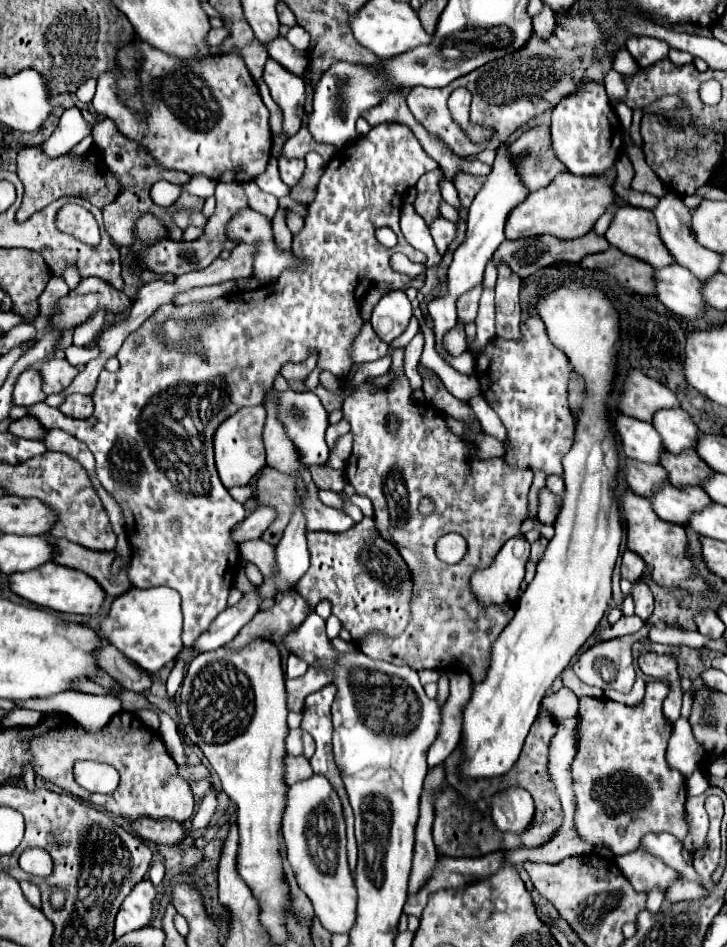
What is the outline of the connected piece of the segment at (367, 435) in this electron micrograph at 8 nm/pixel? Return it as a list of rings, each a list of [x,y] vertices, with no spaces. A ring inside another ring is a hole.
[[[396,347],[392,349],[392,383],[388,387],[376,389],[376,385],[364,385],[364,389],[356,389],[352,397],[344,399],[342,411],[348,423],[352,425],[354,435],[354,449],[352,457],[346,463],[346,479],[356,487],[358,495],[370,497],[374,503],[374,521],[376,529],[382,537],[392,541],[404,561],[408,563],[412,571],[412,583],[414,583],[414,597],[412,597],[412,621],[406,627],[406,631],[396,637],[384,637],[374,633],[372,637],[358,643],[358,649],[372,657],[382,659],[394,665],[408,665],[416,671],[420,669],[441,670],[466,670],[472,677],[473,682],[481,682],[488,669],[488,649],[492,647],[492,641],[502,633],[502,629],[512,621],[514,607],[510,603],[504,605],[492,605],[484,609],[476,597],[472,597],[472,589],[468,585],[468,579],[476,569],[484,569],[484,565],[492,565],[492,557],[500,551],[500,547],[520,535],[520,523],[528,517],[528,489],[532,485],[532,471],[530,469],[512,469],[504,465],[504,459],[488,459],[480,461],[474,457],[466,443],[450,433],[446,427],[444,415],[426,403],[414,403],[411,398],[413,390],[404,375],[404,349]],[[388,417],[400,417],[400,429],[396,433],[388,433]],[[422,497],[430,497],[436,503],[436,511],[428,517],[418,513],[418,503]],[[446,533],[460,533],[468,541],[468,551],[464,559],[456,565],[442,563],[436,557],[436,541]]]

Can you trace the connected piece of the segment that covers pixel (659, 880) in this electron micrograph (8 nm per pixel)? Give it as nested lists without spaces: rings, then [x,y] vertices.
[[[636,849],[634,853],[616,857],[616,865],[624,873],[624,877],[632,883],[632,887],[644,893],[648,893],[654,887],[668,889],[678,877],[678,871],[664,865],[660,857],[652,857],[652,853],[644,853],[644,849]]]

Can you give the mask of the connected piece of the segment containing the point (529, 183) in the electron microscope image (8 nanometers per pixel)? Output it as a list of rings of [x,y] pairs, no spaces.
[[[546,125],[532,127],[522,133],[512,145],[512,159],[524,185],[530,191],[546,187],[566,167],[556,159],[550,143],[550,129]]]

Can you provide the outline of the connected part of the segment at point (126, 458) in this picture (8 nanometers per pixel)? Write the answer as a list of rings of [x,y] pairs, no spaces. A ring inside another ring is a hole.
[[[384,123],[384,125],[376,125],[370,129],[368,135],[364,137],[358,137],[358,141],[352,141],[350,145],[342,147],[336,151],[336,157],[330,159],[330,163],[326,165],[326,171],[318,183],[318,195],[314,199],[314,203],[308,207],[308,217],[304,221],[304,229],[294,237],[294,243],[292,243],[292,253],[296,253],[296,257],[300,257],[300,261],[304,263],[302,269],[288,269],[284,271],[284,275],[280,275],[276,279],[276,283],[268,285],[268,287],[260,287],[256,291],[238,291],[234,295],[226,295],[226,297],[218,297],[218,299],[212,299],[212,301],[194,301],[194,303],[186,303],[186,305],[162,305],[160,309],[156,309],[156,313],[152,317],[148,317],[140,329],[136,329],[134,333],[128,335],[128,339],[124,341],[122,349],[118,351],[118,361],[120,361],[120,369],[118,373],[108,373],[106,369],[100,373],[98,382],[94,393],[94,413],[88,417],[88,419],[74,419],[66,415],[62,415],[58,408],[53,408],[46,405],[43,402],[34,404],[29,407],[29,414],[35,417],[41,425],[46,429],[58,428],[62,431],[68,431],[72,433],[78,441],[84,441],[88,445],[88,449],[94,453],[96,457],[96,473],[100,477],[100,483],[104,485],[104,489],[118,501],[118,505],[122,507],[122,513],[124,513],[124,519],[126,519],[126,525],[130,531],[128,533],[128,541],[134,545],[132,547],[132,561],[130,561],[130,569],[128,569],[128,577],[132,581],[134,587],[138,589],[148,589],[148,587],[160,587],[160,585],[166,585],[166,587],[172,587],[180,593],[182,597],[182,617],[184,617],[184,625],[182,625],[182,643],[184,645],[192,645],[202,631],[208,629],[208,625],[216,619],[216,613],[220,613],[224,607],[226,607],[226,599],[228,599],[228,591],[232,587],[232,581],[234,581],[234,573],[236,573],[236,567],[238,567],[238,543],[230,537],[234,525],[238,525],[240,521],[244,521],[244,507],[234,501],[230,497],[230,493],[226,491],[226,487],[222,485],[220,477],[218,477],[218,471],[216,471],[216,465],[214,465],[214,449],[212,449],[212,437],[216,433],[216,429],[220,427],[222,421],[226,421],[232,413],[236,413],[238,409],[242,407],[250,407],[250,405],[262,405],[264,403],[264,397],[268,393],[268,389],[272,389],[274,385],[274,379],[276,375],[280,373],[280,369],[286,365],[286,363],[300,363],[300,361],[306,361],[306,357],[310,353],[316,353],[318,355],[318,367],[322,371],[330,371],[334,373],[336,377],[346,377],[350,367],[352,367],[352,357],[348,357],[348,345],[352,343],[352,337],[356,337],[356,333],[360,331],[360,325],[364,323],[362,317],[360,317],[360,299],[362,299],[366,293],[366,289],[380,288],[387,290],[400,289],[402,285],[408,283],[408,275],[402,275],[402,273],[396,273],[392,267],[390,267],[390,257],[394,253],[404,253],[410,261],[414,263],[426,263],[426,255],[416,251],[406,239],[404,235],[400,233],[400,225],[398,225],[398,219],[400,219],[400,197],[404,191],[408,191],[410,187],[416,185],[416,181],[436,169],[438,163],[434,159],[430,159],[426,155],[426,151],[422,149],[422,145],[418,143],[418,139],[414,137],[414,133],[400,125],[400,123]],[[378,227],[390,227],[396,235],[398,235],[398,245],[392,247],[392,249],[386,249],[382,243],[378,243],[376,239],[376,229]],[[168,319],[174,319],[176,323],[186,323],[186,331],[190,335],[192,341],[198,341],[202,347],[204,347],[204,355],[200,355],[198,351],[196,353],[182,353],[180,349],[168,349],[168,345],[160,345],[160,341],[156,341],[156,333],[160,333],[160,325]],[[174,519],[178,521],[178,525],[174,527]]]

